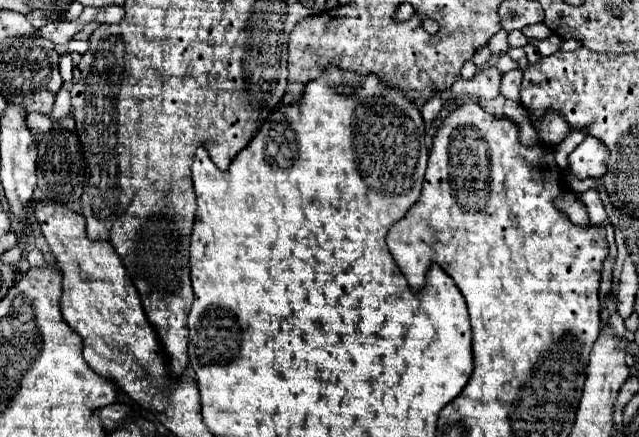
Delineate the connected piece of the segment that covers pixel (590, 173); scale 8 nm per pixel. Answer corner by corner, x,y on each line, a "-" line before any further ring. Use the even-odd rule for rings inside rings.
585,137
583,143
579,143
573,153
567,157
569,169
579,179
599,179
605,175
605,161
607,161
607,149
603,149
601,141
595,141
595,137

